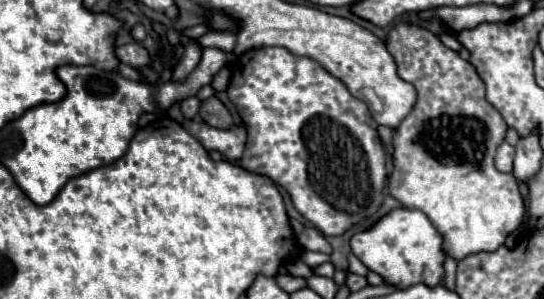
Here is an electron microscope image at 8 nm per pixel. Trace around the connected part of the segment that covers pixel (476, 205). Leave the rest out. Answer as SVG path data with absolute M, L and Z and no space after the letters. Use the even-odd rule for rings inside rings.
M397 23L389 31L387 49L397 61L399 75L405 81L413 83L417 89L415 109L401 123L393 137L395 161L387 191L403 207L419 209L431 219L433 227L443 237L445 255L453 257L455 261L461 261L473 253L497 251L505 243L507 235L513 233L525 217L525 207L521 209L525 203L521 201L515 177L511 173L497 171L493 163L495 149L499 143L503 143L507 133L505 119L491 103L487 103L485 85L475 67L469 61L461 59L457 51L445 47L441 39L431 31L407 23Z

